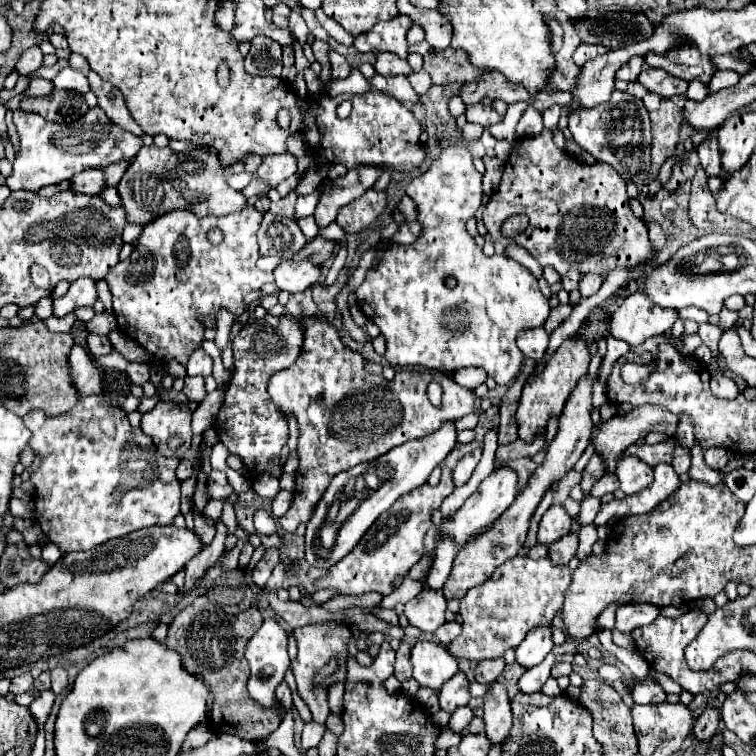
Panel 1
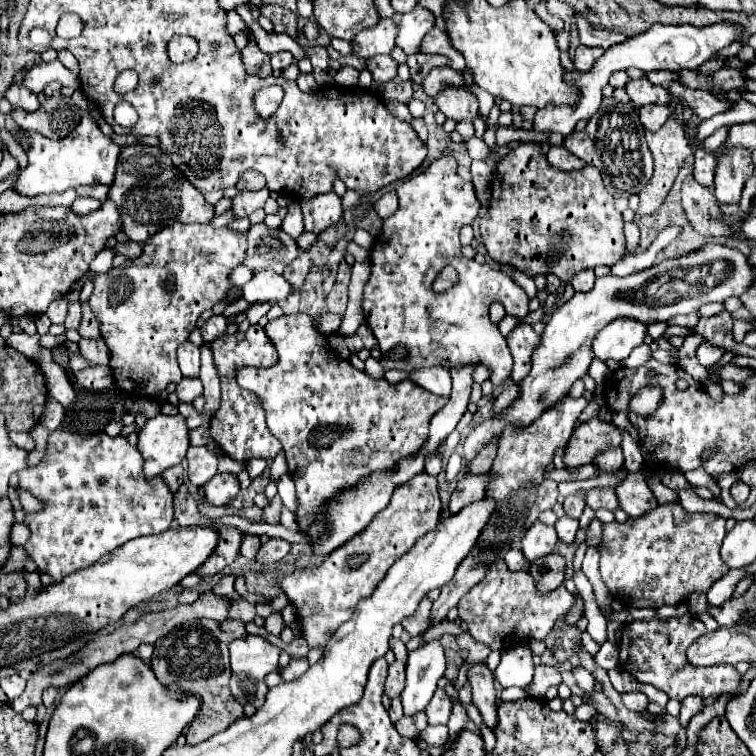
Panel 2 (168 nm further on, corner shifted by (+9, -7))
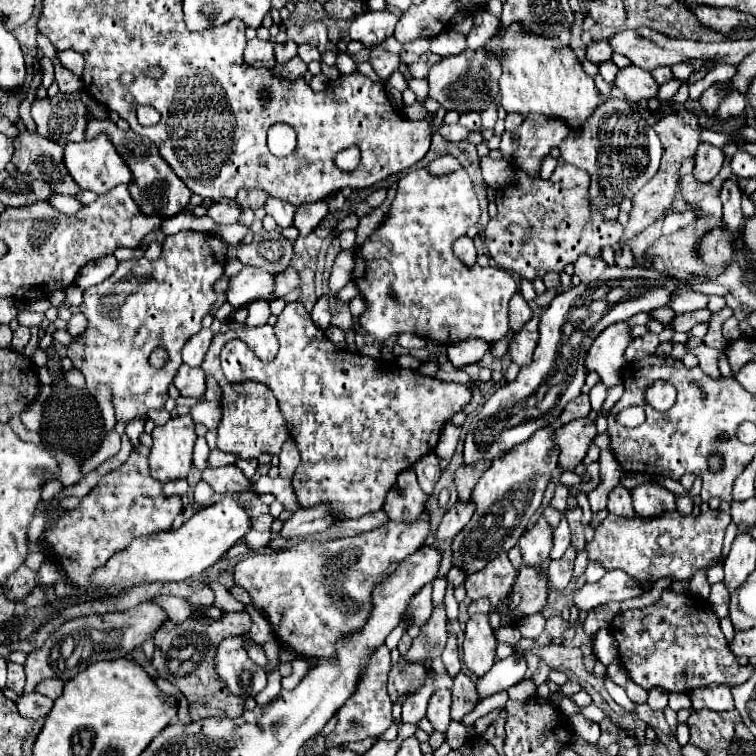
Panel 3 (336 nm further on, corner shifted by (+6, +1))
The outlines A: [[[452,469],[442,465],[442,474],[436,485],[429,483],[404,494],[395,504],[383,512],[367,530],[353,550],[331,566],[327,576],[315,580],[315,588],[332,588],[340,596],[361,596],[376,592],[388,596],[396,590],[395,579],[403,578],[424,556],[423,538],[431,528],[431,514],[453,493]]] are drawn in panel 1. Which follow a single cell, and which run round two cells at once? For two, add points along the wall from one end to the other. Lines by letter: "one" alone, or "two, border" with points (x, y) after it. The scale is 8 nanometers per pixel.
A: one

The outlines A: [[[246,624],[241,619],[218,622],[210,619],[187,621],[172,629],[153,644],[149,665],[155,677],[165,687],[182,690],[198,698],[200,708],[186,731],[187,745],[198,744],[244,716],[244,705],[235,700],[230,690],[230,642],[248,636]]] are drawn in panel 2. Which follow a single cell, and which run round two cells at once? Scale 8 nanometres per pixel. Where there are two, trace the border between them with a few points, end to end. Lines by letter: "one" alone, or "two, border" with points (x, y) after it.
A: one

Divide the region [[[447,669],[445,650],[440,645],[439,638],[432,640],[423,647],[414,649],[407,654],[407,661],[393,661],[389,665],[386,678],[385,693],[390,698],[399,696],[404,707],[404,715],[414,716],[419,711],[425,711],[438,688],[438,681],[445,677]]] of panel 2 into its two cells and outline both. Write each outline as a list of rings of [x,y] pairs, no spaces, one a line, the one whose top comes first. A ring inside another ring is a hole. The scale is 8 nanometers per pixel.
[[[439,638],[407,654],[405,662],[405,686],[399,698],[404,715],[414,716],[425,711],[438,688],[438,681],[445,677],[447,669],[445,650]]]
[[[395,660],[389,665],[386,678],[385,693],[390,698],[402,694],[405,686],[405,662]]]

